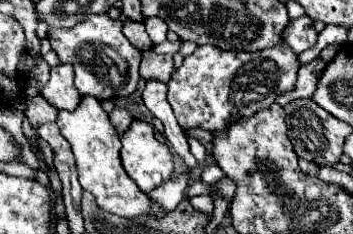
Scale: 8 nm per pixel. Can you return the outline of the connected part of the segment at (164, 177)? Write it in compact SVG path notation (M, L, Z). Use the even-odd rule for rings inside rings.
M135 119L121 137L121 143L123 167L143 193L153 191L171 179L173 157L169 147L155 139L149 123Z

